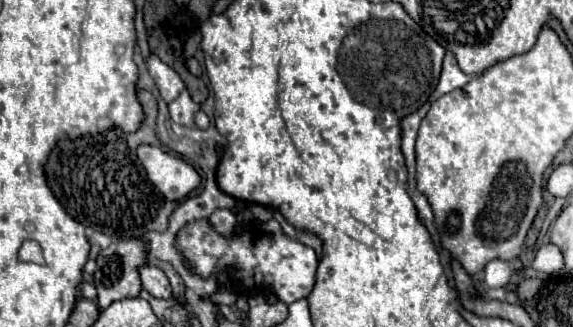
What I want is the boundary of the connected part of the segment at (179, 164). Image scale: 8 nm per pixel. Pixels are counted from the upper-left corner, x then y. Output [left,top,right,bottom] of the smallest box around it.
[137,146,199,200]

